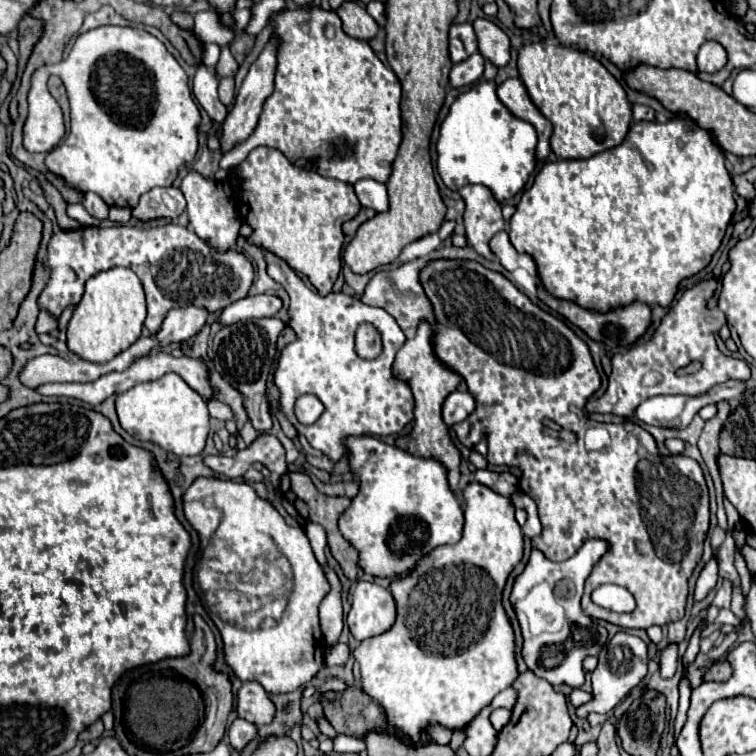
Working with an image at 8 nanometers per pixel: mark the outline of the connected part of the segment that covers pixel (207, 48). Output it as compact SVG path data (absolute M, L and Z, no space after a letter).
M204 44L204 52L202 52L202 64L208 68L214 68L216 62L220 58L220 46L218 44Z

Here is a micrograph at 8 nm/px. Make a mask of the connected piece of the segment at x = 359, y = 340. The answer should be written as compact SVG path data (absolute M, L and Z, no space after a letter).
M360 324L356 330L356 352L360 358L374 360L382 352L382 338L372 324Z

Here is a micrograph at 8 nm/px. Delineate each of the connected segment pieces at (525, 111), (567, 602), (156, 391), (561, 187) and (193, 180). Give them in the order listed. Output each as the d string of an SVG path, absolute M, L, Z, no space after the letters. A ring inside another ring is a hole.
M508 78L504 80L498 88L498 98L502 100L502 104L518 118L530 122L536 132L538 132L538 146L536 146L536 158L544 160L550 154L550 134L552 134L552 124L540 114L540 110L534 106L534 102L530 100L526 86L520 78Z
M586 540L584 546L568 560L554 562L548 560L538 548L532 548L528 564L520 576L516 576L512 592L510 592L510 604L514 606L520 630L522 630L522 658L526 660L528 668L548 680L550 684L566 684L572 688L580 688L584 684L584 670L582 660L592 654L598 656L598 652L604 648L608 640L608 632L584 632L584 628L592 626L592 618L584 616L580 608L580 598L584 590L584 580L588 578L588 572L592 572L592 566L600 560L600 556L608 550L608 542L604 540ZM554 644L564 648L564 658L554 668L544 668L540 664L540 652L544 646Z
M164 374L160 380L142 382L116 396L116 412L120 426L140 442L154 442L178 456L196 456L206 444L210 432L208 408L178 374Z
M680 116L666 124L634 122L622 144L618 144L610 150L604 150L600 154L594 154L586 160L558 160L558 162L544 164L542 170L536 174L532 188L522 194L522 200L516 206L514 216L510 218L508 236L510 236L512 246L518 252L524 252L534 258L534 262L538 266L538 278L540 278L542 288L560 300L570 300L592 312L610 312L610 310L616 310L622 306L630 306L632 302L644 302L650 306L652 304L670 306L670 302L674 300L674 294L678 290L678 284L684 278L690 278L708 266L712 254L718 250L718 246L726 234L734 208L736 208L734 184L732 184L730 172L724 166L724 156L722 156L720 148L712 142L712 138L706 130L702 130L690 118Z
M190 170L182 184L180 190L188 202L188 218L190 218L190 228L202 238L208 240L218 252L226 252L228 248L236 246L236 238L238 238L238 228L240 228L240 216L236 206L232 204L232 200L224 194L222 184L216 180L208 180L202 174Z

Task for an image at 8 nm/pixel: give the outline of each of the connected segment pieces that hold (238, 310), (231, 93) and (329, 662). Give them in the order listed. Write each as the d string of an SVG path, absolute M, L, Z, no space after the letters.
M256 294L246 296L242 300L232 302L224 312L218 314L218 322L222 324L234 324L248 318L268 318L274 316L282 306L282 300L276 294Z
M223 77L219 79L218 95L220 101L227 107L233 102L235 96L233 77Z
M336 642L336 644L326 648L324 662L326 662L326 666L336 666L336 664L344 664L348 660L348 656L350 656L348 646L342 644L342 642Z

